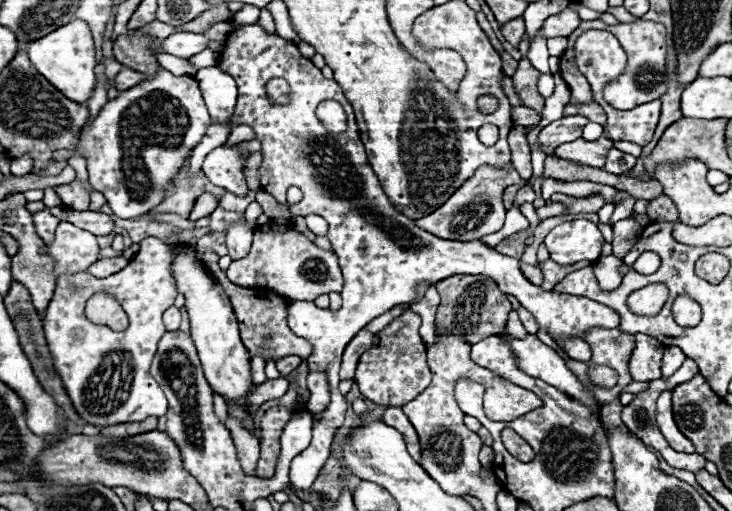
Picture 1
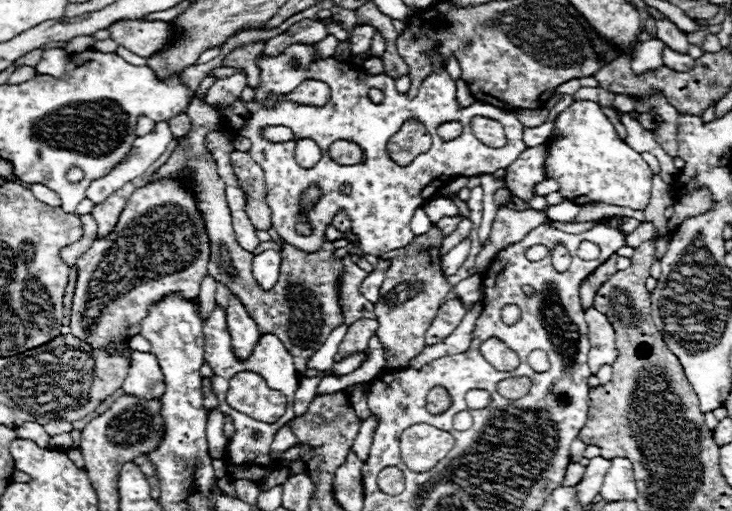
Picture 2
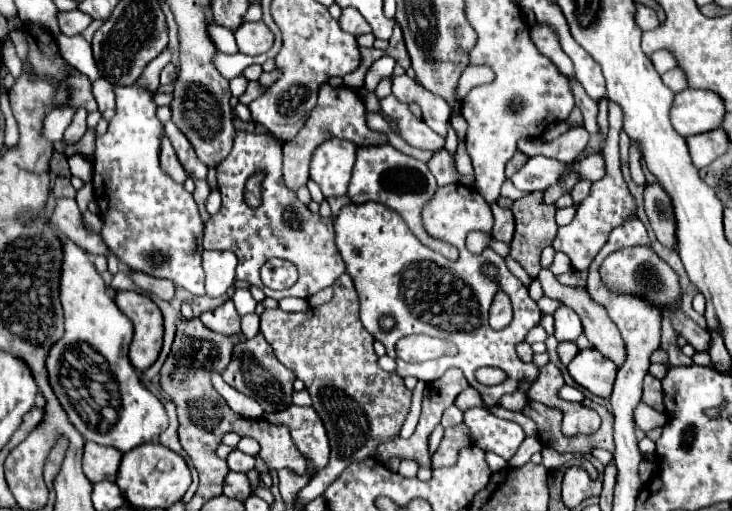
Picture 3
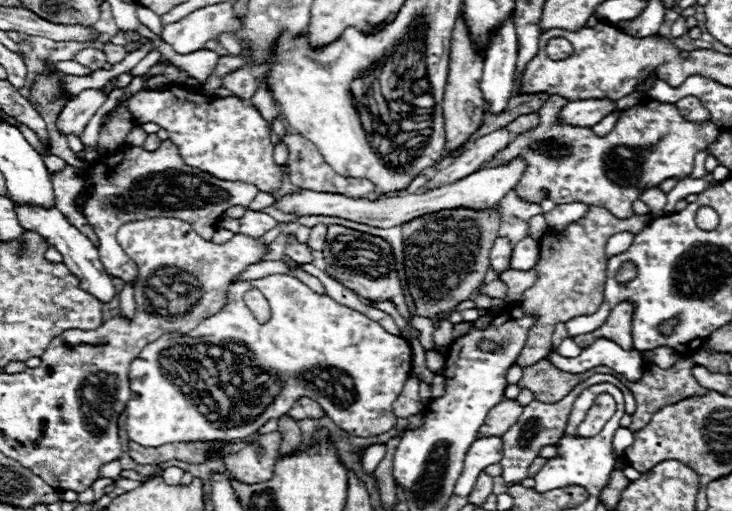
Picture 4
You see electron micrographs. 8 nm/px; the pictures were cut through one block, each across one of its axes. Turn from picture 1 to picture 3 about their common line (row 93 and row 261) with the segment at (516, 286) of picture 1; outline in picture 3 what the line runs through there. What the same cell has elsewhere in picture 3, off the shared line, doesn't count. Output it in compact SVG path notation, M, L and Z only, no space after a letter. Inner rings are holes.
M236 130L232 152L216 166L218 190L222 194L222 208L204 224L206 250L230 250L238 256L236 278L258 286L266 296L282 300L296 296L308 300L318 290L332 286L346 270L336 244L332 218L312 214L298 202L296 194L282 182L282 146L270 134L250 134ZM256 172L264 174L262 204L252 208L244 202L244 186ZM268 258L286 258L298 268L298 282L286 290L270 290L260 280L260 268Z

